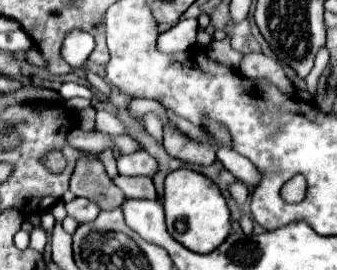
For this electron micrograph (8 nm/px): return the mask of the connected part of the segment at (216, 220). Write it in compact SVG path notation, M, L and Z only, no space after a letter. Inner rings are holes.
M180 168L166 176L164 210L168 232L192 252L208 254L216 250L230 234L230 210L220 188L210 178L190 168Z

